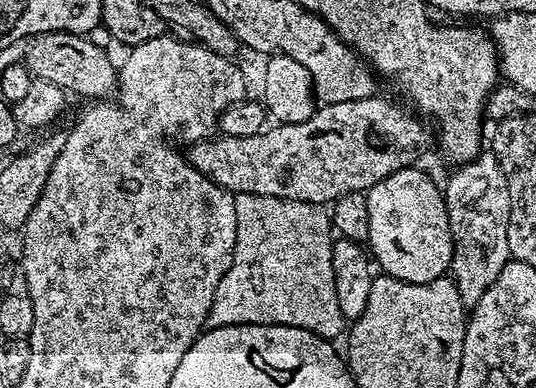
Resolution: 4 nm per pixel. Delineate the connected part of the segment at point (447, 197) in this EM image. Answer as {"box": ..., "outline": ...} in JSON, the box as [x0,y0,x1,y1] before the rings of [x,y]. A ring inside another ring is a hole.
{"box":[442,151,512,307],"outline":[[[482,151],[473,161],[465,161],[455,172],[448,186],[445,184],[442,189],[454,243],[450,280],[458,287],[462,303],[471,307],[486,295],[511,258],[508,228],[512,200],[506,175],[491,151]]]}

